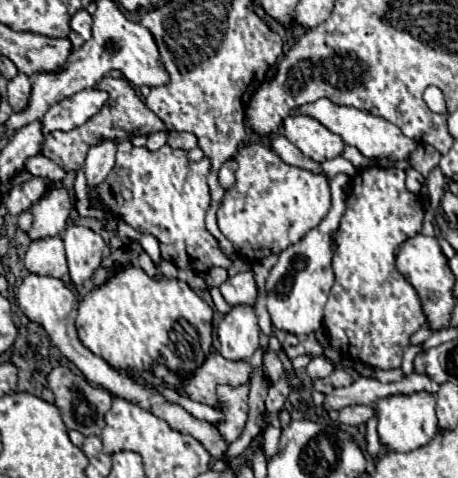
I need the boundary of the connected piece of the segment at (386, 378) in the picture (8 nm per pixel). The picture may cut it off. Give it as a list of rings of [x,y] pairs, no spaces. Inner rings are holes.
[[[396,368],[396,370],[374,370],[374,374],[376,374],[376,378],[378,378],[380,382],[396,382],[396,380],[404,378],[400,368]]]

